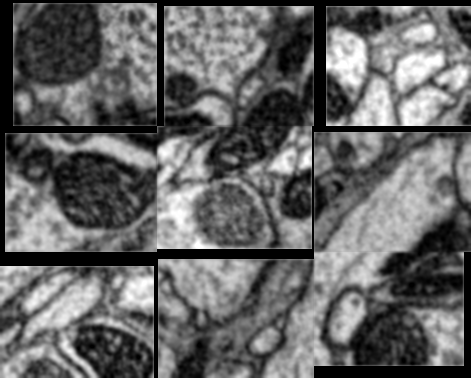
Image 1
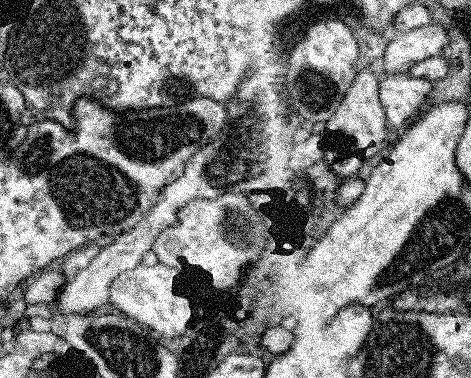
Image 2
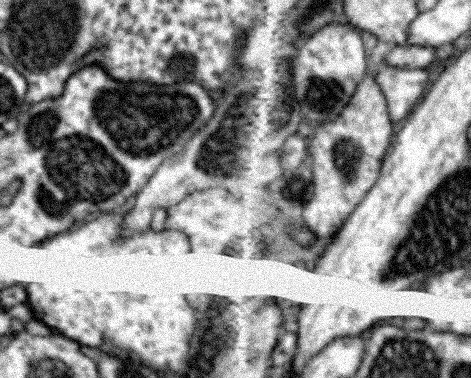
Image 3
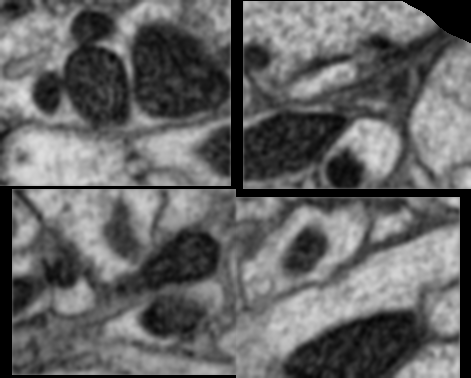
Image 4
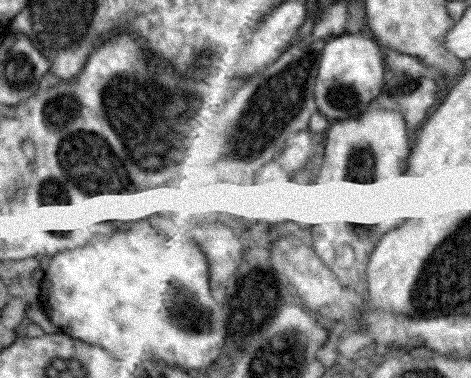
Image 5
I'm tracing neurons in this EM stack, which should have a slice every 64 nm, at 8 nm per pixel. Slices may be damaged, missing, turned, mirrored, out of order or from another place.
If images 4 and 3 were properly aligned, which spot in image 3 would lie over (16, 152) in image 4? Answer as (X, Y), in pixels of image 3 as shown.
(47, 296)

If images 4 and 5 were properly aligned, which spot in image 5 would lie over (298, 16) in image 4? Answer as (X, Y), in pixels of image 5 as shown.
(219, 4)

